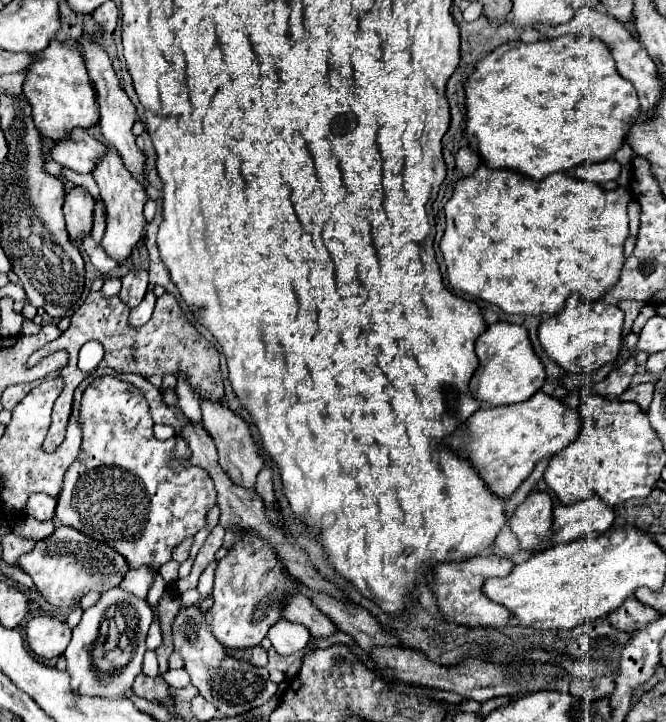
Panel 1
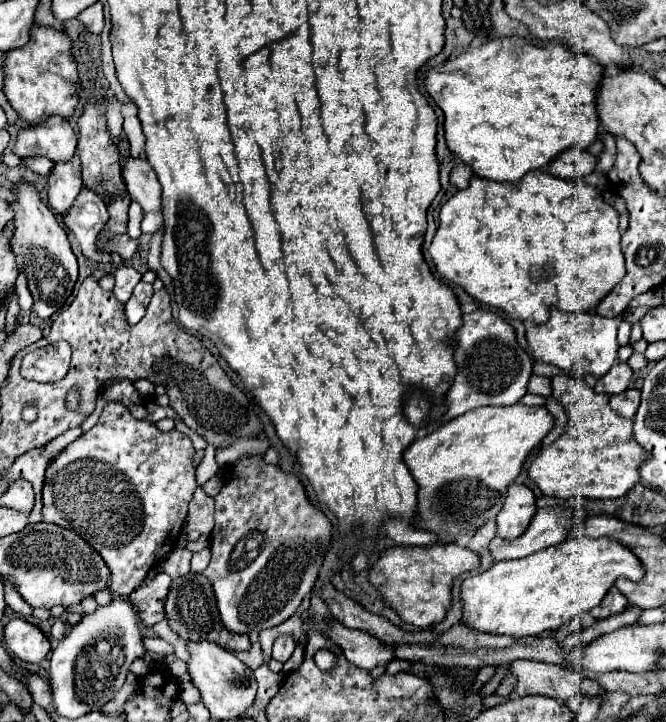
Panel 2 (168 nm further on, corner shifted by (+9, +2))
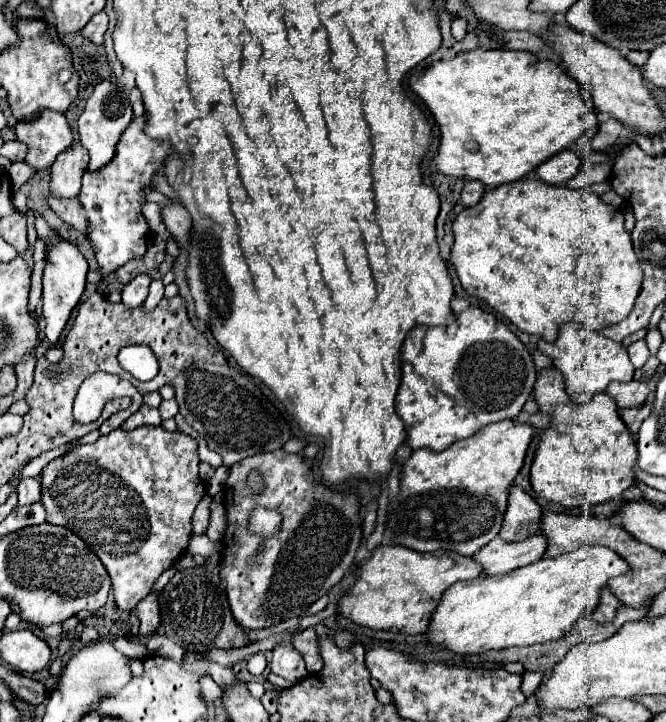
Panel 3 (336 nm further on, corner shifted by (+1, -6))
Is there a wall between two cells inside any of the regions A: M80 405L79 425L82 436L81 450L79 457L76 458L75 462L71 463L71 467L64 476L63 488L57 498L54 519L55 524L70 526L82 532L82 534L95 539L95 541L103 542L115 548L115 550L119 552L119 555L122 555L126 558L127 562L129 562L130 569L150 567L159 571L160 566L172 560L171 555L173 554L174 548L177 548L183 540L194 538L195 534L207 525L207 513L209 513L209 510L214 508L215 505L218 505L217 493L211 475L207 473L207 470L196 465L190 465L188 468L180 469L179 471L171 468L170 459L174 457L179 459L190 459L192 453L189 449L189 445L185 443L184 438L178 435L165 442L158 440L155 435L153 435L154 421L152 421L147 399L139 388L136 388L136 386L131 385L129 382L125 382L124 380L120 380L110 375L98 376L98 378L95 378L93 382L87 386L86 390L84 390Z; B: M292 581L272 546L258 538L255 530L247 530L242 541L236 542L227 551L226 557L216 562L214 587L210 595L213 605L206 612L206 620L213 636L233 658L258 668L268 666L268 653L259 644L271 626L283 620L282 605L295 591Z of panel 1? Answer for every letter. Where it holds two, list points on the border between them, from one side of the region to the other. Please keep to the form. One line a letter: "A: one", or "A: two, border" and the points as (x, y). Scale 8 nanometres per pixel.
A: one
B: two, border (259, 645), (242, 649), (229, 648), (227, 650)

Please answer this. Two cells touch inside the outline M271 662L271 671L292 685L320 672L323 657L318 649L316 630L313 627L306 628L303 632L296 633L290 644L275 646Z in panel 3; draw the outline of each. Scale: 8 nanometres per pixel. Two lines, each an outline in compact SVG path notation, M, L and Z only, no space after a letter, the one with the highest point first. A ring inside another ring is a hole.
M313 627L296 633L290 642L302 655L308 675L316 674L323 668L323 657L317 645L317 634Z
M291 644L275 646L271 662L271 671L292 685L309 676L302 655Z

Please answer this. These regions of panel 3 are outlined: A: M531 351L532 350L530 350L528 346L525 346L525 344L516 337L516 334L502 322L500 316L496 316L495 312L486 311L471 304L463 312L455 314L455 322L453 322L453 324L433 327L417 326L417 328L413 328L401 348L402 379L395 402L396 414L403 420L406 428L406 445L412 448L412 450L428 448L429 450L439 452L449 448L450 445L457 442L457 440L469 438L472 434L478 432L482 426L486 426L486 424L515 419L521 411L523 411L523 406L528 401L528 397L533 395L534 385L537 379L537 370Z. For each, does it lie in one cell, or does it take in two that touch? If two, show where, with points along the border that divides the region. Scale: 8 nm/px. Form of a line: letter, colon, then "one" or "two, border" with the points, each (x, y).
A: one

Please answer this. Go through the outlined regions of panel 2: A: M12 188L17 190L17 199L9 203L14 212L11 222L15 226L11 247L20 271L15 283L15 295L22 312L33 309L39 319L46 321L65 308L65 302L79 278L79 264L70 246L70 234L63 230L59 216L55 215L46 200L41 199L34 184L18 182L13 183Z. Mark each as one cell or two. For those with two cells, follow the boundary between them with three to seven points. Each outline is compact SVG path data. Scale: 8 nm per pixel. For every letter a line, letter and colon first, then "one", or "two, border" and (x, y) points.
A: two, border (20, 272), (26, 276), (26, 285), (32, 297), (33, 308)

